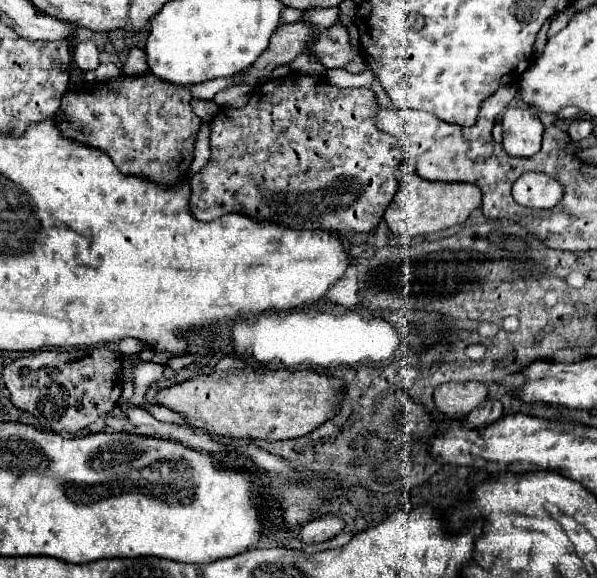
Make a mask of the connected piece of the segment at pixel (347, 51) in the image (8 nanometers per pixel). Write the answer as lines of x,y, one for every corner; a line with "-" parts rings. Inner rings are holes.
333,24
317,34
309,52
313,52
327,68
347,68
357,58
357,48
351,46
347,28
343,24

